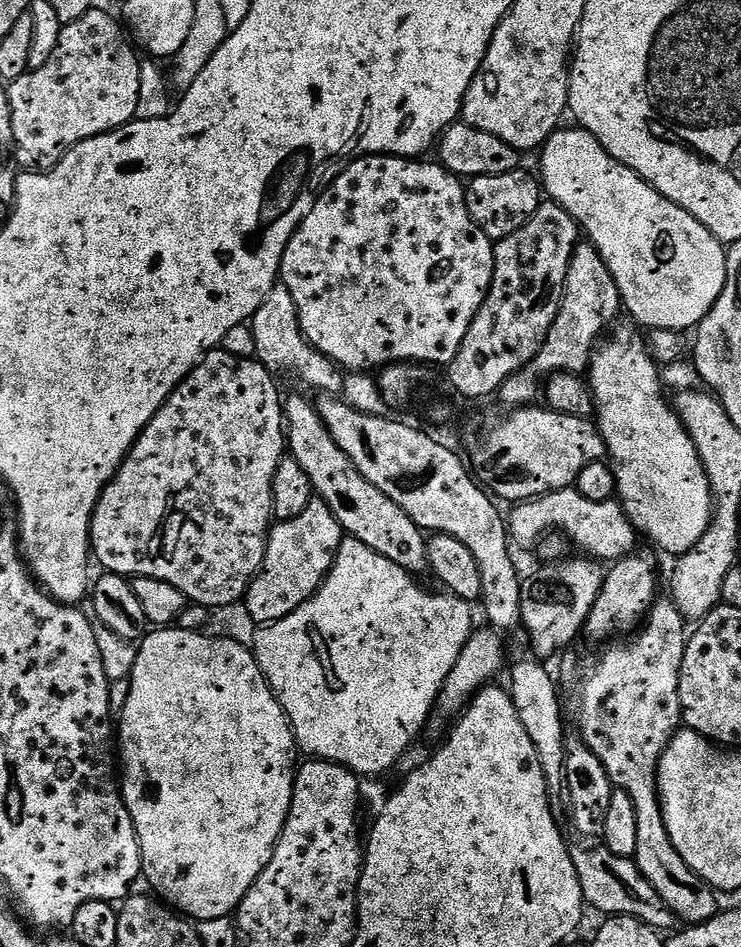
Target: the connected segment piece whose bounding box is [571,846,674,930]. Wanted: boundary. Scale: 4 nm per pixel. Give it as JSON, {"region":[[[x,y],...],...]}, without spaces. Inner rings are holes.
{"region":[[[603,846],[573,847],[571,854],[574,866],[578,870],[578,882],[582,886],[584,903],[589,909],[597,908],[598,911],[604,912],[605,917],[633,916],[657,930],[665,930],[664,928],[674,924],[672,912],[662,902],[662,898],[658,898],[654,886],[646,882],[646,878],[638,870],[635,859],[614,854]]]}

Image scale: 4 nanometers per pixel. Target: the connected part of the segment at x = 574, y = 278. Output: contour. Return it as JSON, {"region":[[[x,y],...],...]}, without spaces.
{"region":[[[590,242],[577,243],[570,258],[558,318],[554,318],[554,326],[550,326],[546,342],[527,366],[506,378],[498,393],[498,400],[512,404],[508,406],[532,406],[541,399],[542,381],[546,377],[555,372],[587,373],[598,345],[617,323],[615,320],[619,312],[622,312],[620,291],[614,282],[614,274],[610,274],[606,262],[602,260],[602,254]]]}

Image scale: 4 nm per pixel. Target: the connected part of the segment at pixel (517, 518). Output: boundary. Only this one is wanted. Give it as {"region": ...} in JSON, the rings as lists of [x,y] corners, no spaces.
{"region":[[[575,487],[548,492],[533,500],[517,503],[508,516],[509,535],[511,539],[522,544],[537,543],[551,532],[563,532],[563,535],[576,547],[580,546],[589,557],[600,562],[613,564],[617,560],[633,555],[636,551],[638,533],[629,522],[625,510],[619,501],[611,499],[605,503],[592,502],[582,498]]]}

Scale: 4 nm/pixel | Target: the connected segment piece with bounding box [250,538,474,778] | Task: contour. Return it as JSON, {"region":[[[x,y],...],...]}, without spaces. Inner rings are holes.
{"region":[[[345,538],[340,544],[334,566],[328,572],[328,577],[322,582],[319,590],[286,618],[277,620],[271,626],[260,626],[255,629],[256,637],[250,640],[250,647],[253,654],[256,655],[256,661],[262,674],[268,679],[272,692],[278,698],[282,710],[292,724],[296,735],[297,749],[305,757],[329,760],[340,764],[361,778],[380,776],[383,772],[390,771],[407,754],[408,747],[419,738],[424,724],[426,728],[436,707],[436,700],[440,697],[442,686],[446,682],[450,670],[454,670],[454,662],[458,662],[458,654],[462,654],[466,642],[472,637],[474,631],[474,625],[472,625],[473,605],[456,596],[447,598],[448,600],[439,600],[438,597],[431,596],[426,589],[419,588],[416,580],[417,577],[413,573],[390,562],[390,558],[370,550],[370,546],[366,546],[366,542]]]}

